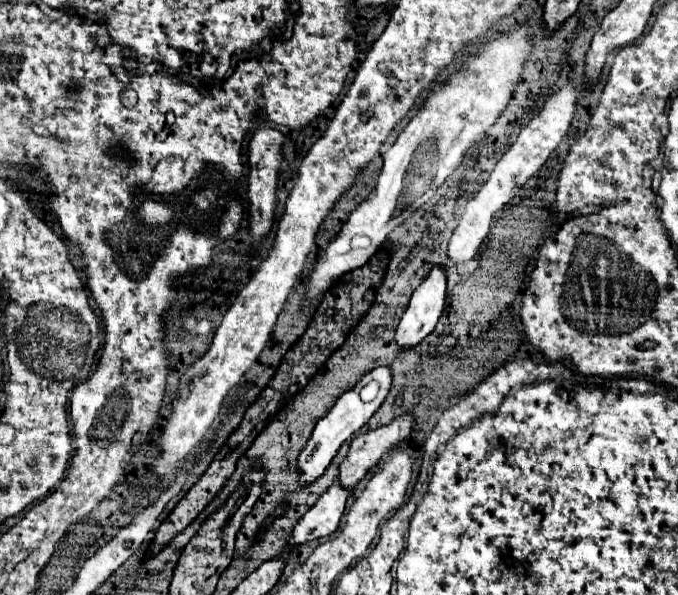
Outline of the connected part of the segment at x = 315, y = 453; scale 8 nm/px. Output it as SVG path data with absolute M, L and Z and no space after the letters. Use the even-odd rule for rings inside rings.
M374 368L374 370L368 372L352 390L344 392L344 394L336 400L336 404L330 408L330 412L328 412L324 418L318 420L318 424L316 424L316 428L314 428L308 444L302 448L302 452L300 452L300 456L298 456L298 484L300 484L302 488L310 486L312 482L316 482L316 480L326 472L328 464L330 464L332 458L336 456L338 448L346 442L346 438L350 438L354 432L358 432L358 430L370 420L370 416L378 410L378 406L384 402L384 398L388 396L390 386L392 386L390 368ZM370 382L376 382L376 384L378 384L378 394L376 394L370 402L364 402L364 400L360 398L360 392L362 392L362 388L368 386Z

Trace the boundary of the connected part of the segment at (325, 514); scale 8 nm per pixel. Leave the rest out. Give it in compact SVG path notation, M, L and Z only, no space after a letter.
M340 482L330 486L318 498L318 502L298 520L298 524L292 530L290 540L286 544L286 550L294 550L302 544L308 544L312 540L318 540L318 538L324 538L324 536L330 536L332 532L336 532L340 518L344 514L344 508L346 508L348 494L350 494L350 490L340 486Z

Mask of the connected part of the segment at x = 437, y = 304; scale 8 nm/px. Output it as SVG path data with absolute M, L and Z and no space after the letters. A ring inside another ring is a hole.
M434 266L428 278L412 294L412 300L398 324L396 344L400 350L418 346L428 334L434 332L436 322L444 310L446 298L446 274L440 266Z

